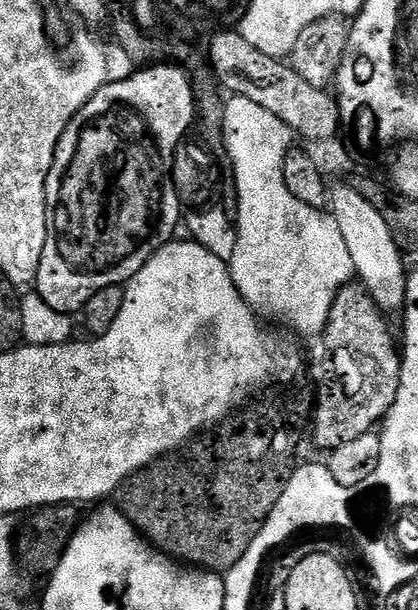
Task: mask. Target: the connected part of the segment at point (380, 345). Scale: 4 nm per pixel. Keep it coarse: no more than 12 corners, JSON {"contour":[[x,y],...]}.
{"contour":[[360,283],[323,333],[329,389],[317,444],[338,448],[382,423],[402,349]]}

